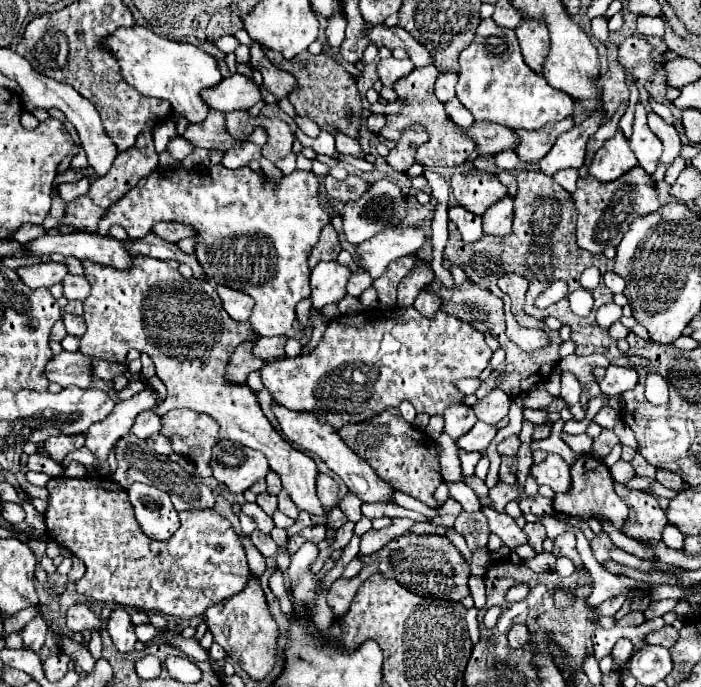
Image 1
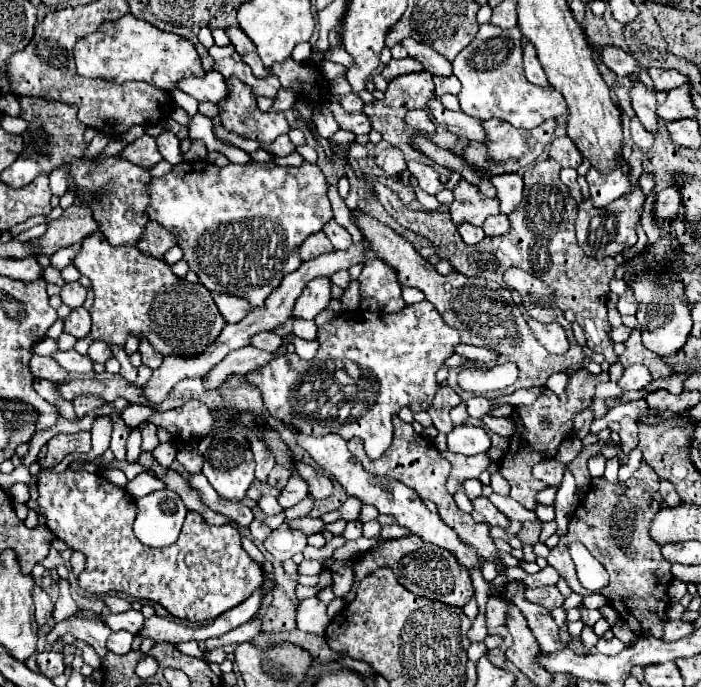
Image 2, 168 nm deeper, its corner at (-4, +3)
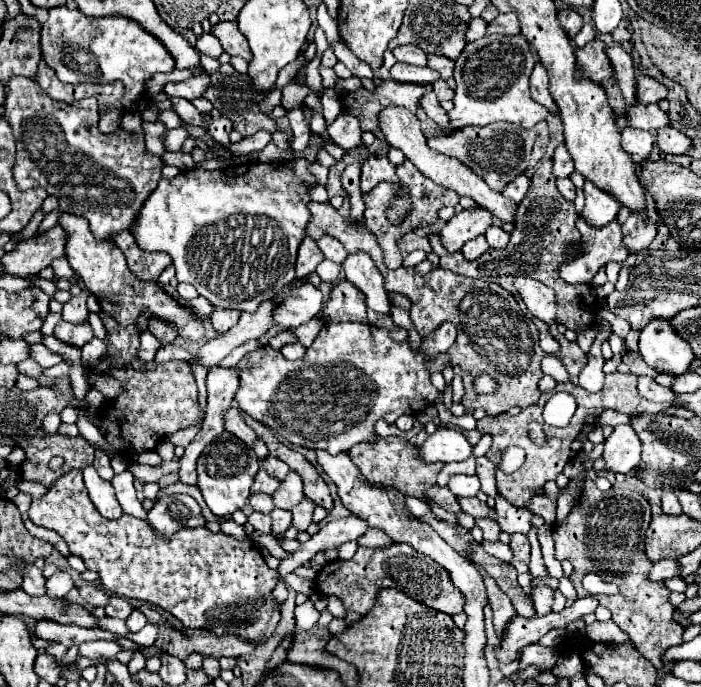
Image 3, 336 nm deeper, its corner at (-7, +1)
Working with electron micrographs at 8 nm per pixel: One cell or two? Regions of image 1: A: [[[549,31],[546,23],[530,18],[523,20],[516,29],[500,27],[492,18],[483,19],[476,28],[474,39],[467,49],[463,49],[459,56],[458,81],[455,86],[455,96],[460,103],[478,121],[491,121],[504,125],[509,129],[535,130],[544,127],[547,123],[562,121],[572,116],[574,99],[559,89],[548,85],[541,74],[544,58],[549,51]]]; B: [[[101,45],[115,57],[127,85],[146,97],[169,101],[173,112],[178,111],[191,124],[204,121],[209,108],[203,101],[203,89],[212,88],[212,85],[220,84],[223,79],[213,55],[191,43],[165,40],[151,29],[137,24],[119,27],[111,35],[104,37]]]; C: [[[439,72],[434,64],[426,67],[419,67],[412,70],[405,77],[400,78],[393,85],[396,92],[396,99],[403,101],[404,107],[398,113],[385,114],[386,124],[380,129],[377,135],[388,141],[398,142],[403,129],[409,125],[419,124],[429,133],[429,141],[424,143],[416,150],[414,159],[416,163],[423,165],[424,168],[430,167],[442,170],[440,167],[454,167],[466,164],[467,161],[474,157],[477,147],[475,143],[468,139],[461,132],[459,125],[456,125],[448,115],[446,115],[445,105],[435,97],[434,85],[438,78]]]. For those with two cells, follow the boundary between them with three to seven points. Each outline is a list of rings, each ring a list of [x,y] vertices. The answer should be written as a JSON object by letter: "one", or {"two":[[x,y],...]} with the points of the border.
{"A":{"two":[[513,29],[523,60],[535,72],[540,74]]},"B":"one","C":"one"}

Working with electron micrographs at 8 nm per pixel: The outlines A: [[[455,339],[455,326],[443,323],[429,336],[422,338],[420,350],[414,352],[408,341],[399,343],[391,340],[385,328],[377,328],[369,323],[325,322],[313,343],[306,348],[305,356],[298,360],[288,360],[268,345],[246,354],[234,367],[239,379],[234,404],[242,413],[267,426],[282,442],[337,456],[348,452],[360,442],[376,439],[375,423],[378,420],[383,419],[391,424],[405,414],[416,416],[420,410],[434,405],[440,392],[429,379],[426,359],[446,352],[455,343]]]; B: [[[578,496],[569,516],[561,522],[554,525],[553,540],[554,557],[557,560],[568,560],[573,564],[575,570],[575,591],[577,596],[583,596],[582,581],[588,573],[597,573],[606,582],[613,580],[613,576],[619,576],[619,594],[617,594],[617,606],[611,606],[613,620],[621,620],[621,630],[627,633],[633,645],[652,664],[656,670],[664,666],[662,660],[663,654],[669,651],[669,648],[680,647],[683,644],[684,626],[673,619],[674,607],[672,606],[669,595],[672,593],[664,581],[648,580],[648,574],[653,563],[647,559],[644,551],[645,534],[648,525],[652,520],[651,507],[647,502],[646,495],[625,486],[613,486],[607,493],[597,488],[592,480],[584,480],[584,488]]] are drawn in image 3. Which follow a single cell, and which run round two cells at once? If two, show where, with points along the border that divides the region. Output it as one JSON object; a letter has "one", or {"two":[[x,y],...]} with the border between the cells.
{"A":"one","B":"one"}

